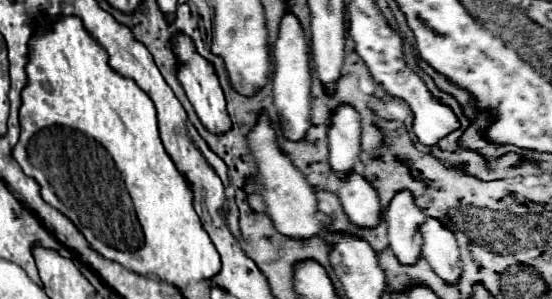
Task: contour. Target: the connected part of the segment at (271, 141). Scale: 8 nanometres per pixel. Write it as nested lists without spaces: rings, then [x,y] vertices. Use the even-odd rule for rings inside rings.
[[[259,112],[255,126],[247,134],[247,146],[255,158],[257,172],[259,172],[259,182],[263,186],[263,198],[267,204],[267,212],[275,224],[275,228],[293,238],[309,238],[315,234],[323,234],[315,220],[315,210],[317,210],[317,200],[313,186],[307,182],[301,170],[297,170],[291,162],[291,158],[279,148],[277,144],[277,132],[271,124],[271,118],[265,112]]]

